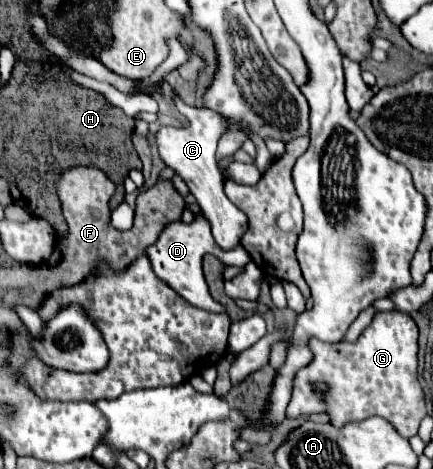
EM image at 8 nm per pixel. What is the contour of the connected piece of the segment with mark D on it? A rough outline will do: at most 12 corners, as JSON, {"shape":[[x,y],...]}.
{"shape":[[209,221],[169,223],[147,247],[153,273],[191,305],[209,295],[203,255],[221,251]]}

